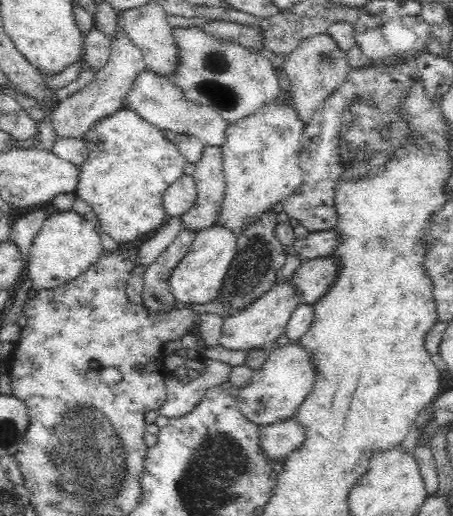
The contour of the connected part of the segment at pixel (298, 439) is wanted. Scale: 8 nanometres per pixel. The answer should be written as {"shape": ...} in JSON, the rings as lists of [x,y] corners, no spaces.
{"shape":[[[296,416],[262,426],[259,428],[259,434],[263,457],[269,461],[282,463],[304,443],[304,428],[302,424],[298,424]]]}

